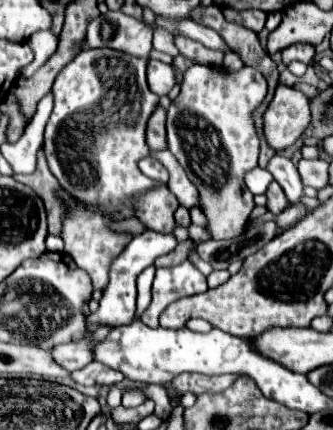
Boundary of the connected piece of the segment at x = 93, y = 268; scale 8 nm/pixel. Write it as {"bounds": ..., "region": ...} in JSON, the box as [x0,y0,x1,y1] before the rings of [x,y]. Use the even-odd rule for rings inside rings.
{"bounds":[58,190,132,288],"region":[[[60,190],[58,192],[60,198],[64,198],[64,202],[68,204],[70,208],[70,214],[68,218],[64,220],[64,230],[62,230],[62,240],[64,240],[64,252],[68,256],[72,256],[72,260],[88,272],[90,280],[92,280],[92,286],[94,288],[104,288],[108,284],[108,268],[112,264],[112,260],[116,258],[116,254],[120,254],[120,250],[126,248],[126,244],[132,240],[132,236],[128,234],[118,234],[118,232],[112,232],[108,230],[108,220],[104,220],[100,214],[94,214],[94,212],[88,212],[84,210],[84,206],[72,198],[68,192]]]}

